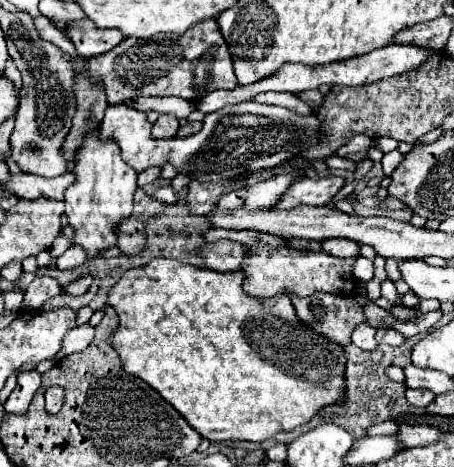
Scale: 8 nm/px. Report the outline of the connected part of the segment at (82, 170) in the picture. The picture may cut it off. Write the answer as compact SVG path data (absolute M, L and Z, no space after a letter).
M90 121L90 129L82 137L82 145L78 147L70 173L74 173L74 185L70 185L64 193L66 217L76 229L74 243L82 245L88 257L94 259L102 249L116 245L114 227L120 219L132 213L132 197L138 189L136 171L122 161L120 149L114 141L102 141L102 137L98 137L98 125Z

